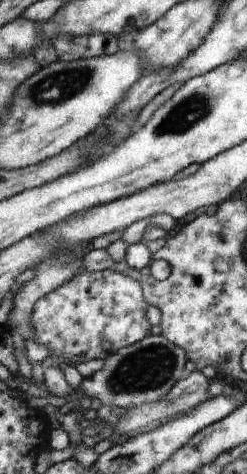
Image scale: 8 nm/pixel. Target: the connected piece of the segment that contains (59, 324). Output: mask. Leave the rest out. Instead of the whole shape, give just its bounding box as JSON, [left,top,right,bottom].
[31,270,152,366]

